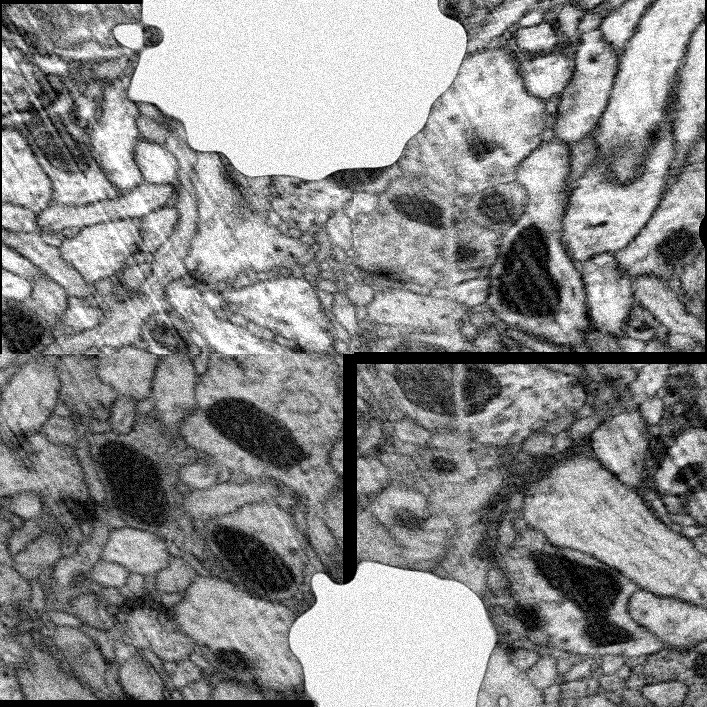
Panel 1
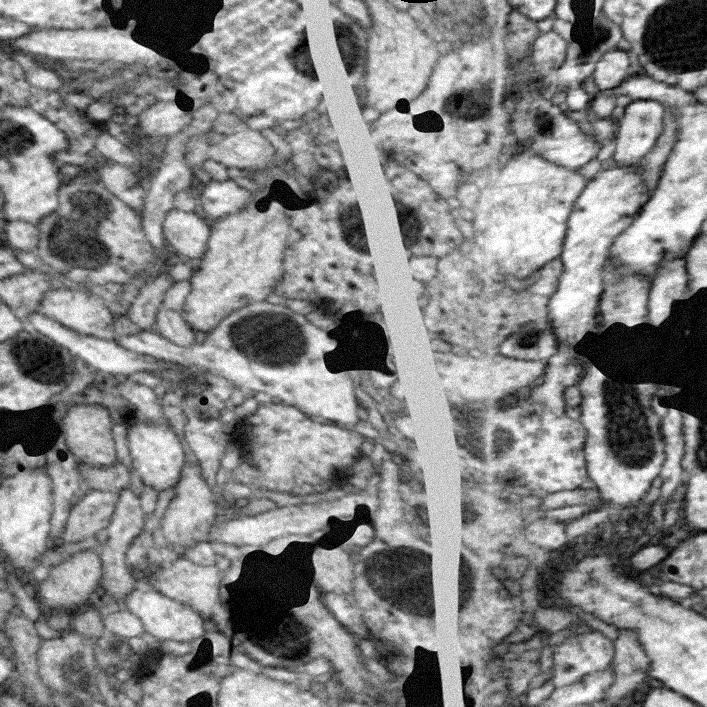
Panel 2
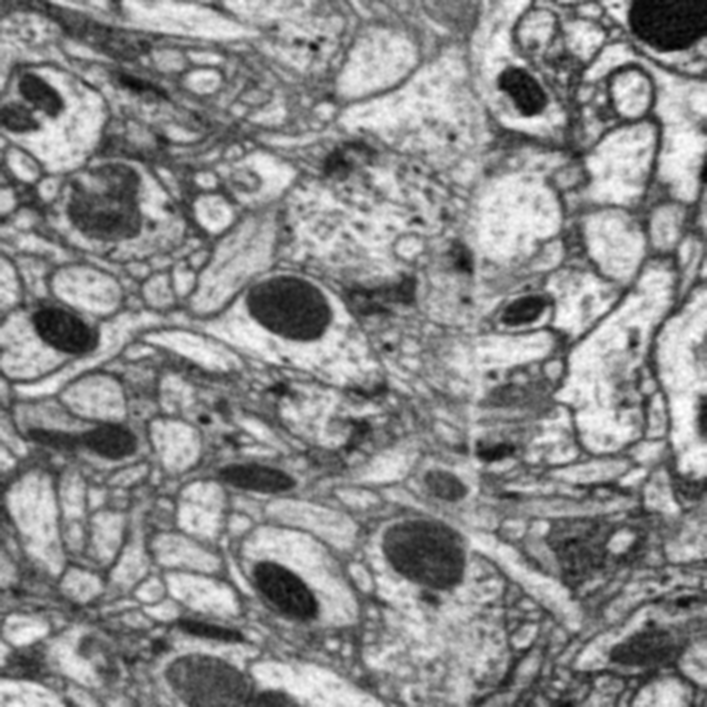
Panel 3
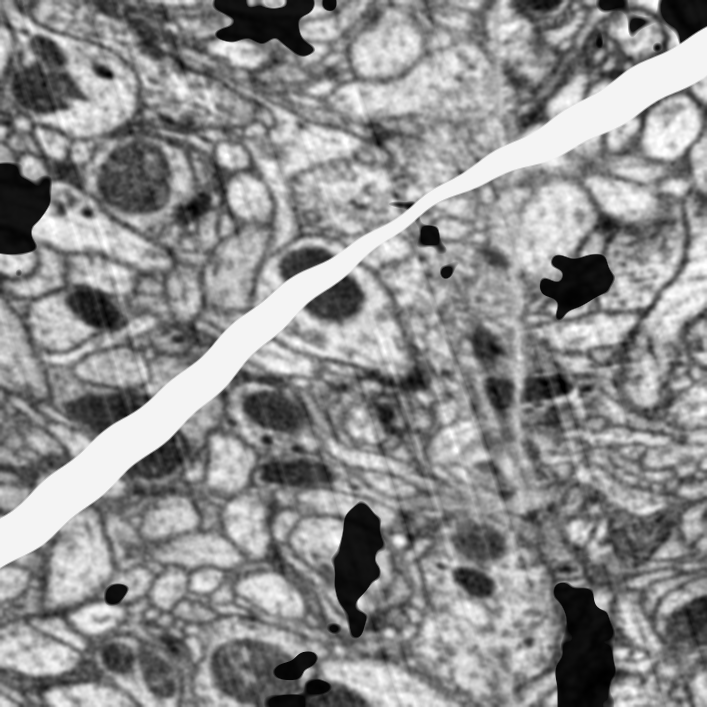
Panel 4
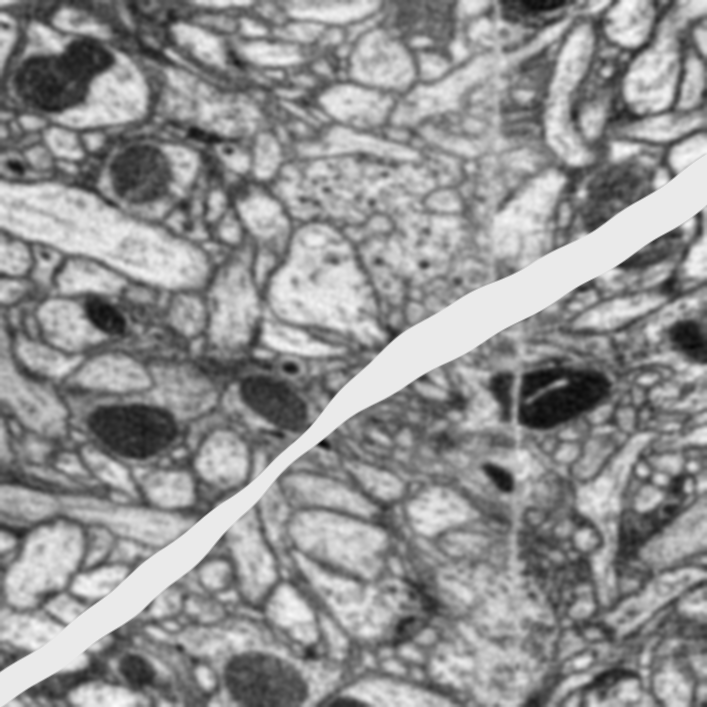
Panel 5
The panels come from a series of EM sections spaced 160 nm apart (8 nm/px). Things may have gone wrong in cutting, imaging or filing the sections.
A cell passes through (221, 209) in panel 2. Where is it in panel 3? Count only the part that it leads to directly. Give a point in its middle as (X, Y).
(275, 175)

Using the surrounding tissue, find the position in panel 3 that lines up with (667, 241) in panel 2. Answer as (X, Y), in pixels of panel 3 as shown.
(664, 218)

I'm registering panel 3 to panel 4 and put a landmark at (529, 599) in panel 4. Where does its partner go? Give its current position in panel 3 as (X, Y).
(484, 615)

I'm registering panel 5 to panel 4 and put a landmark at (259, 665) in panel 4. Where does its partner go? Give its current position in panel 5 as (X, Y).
(268, 677)

